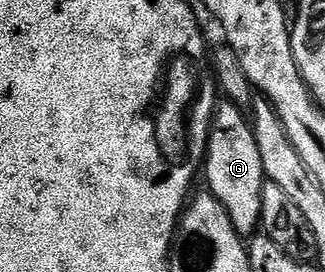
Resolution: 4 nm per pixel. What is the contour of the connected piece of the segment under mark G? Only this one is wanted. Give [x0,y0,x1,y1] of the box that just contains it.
[203,102,266,237]

